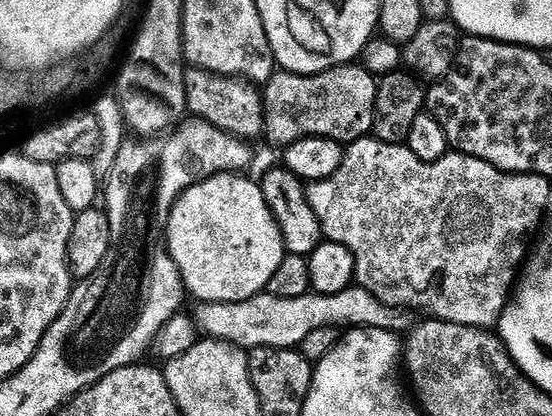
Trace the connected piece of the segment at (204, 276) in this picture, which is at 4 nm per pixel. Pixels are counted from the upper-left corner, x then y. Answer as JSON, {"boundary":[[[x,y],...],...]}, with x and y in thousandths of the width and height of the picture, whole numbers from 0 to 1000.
{"boundary":[[[400,421],[346,442],[339,464],[317,481],[308,534],[297,548],[299,587],[324,642],[337,702],[346,716],[361,714],[361,726],[428,728],[457,719],[487,688],[493,661],[500,661],[507,632],[522,615],[511,558],[478,478],[473,442],[446,425]]]}

